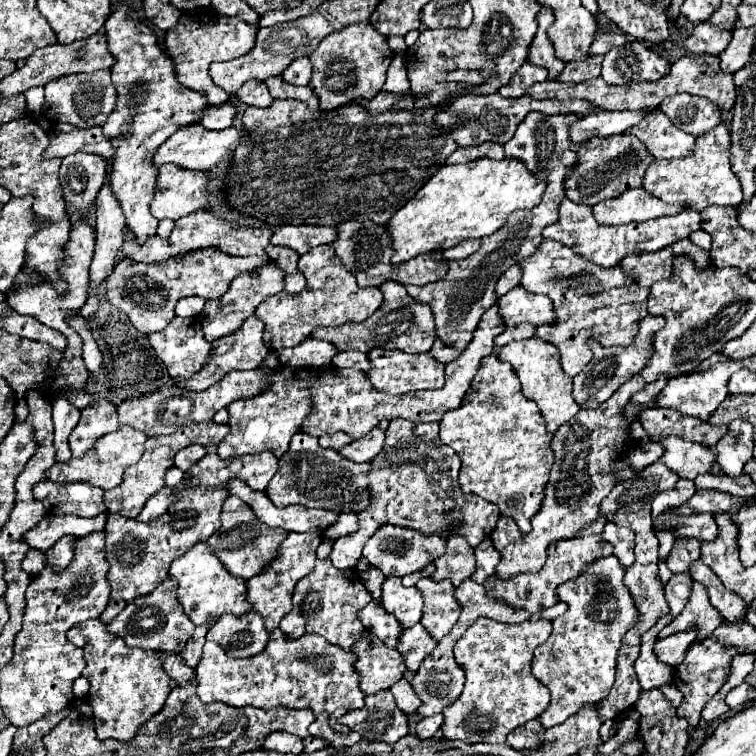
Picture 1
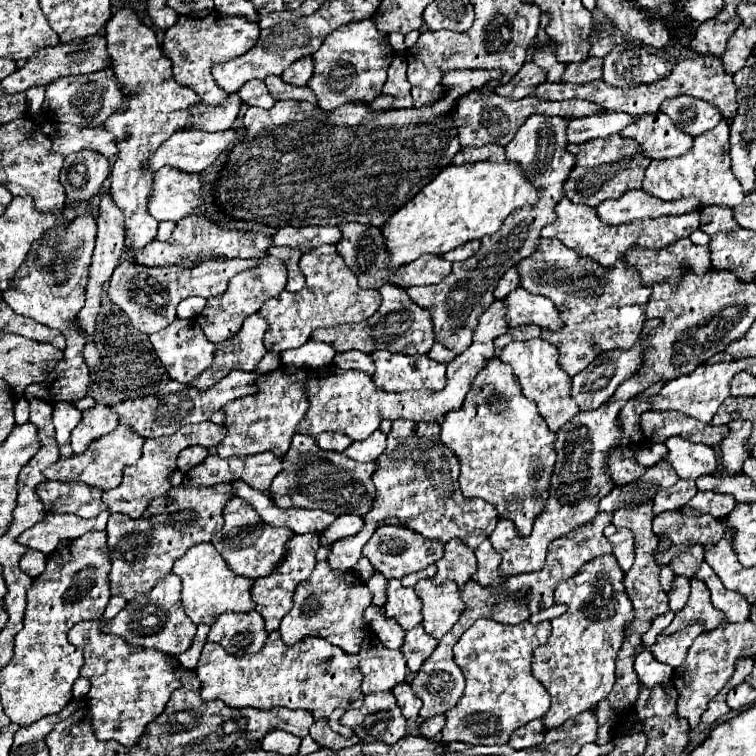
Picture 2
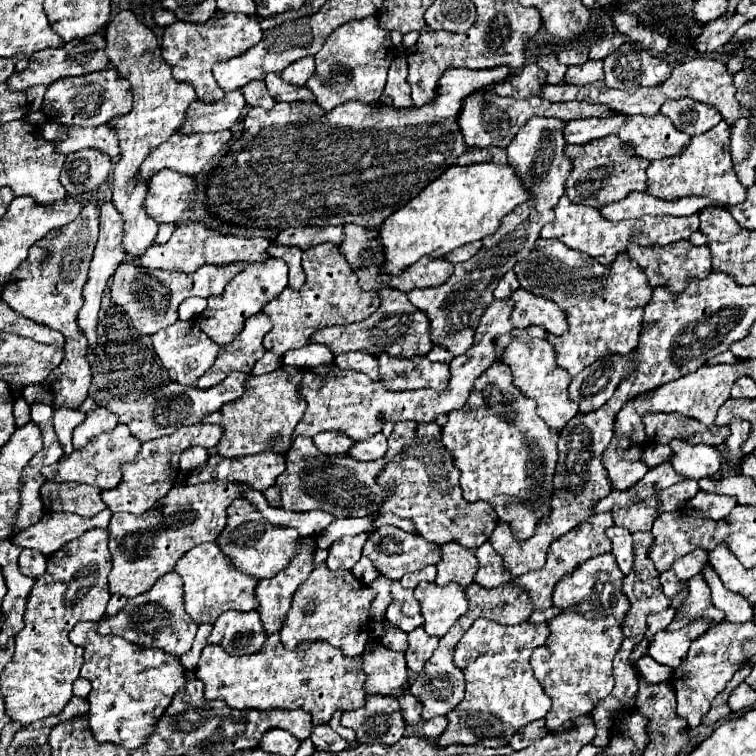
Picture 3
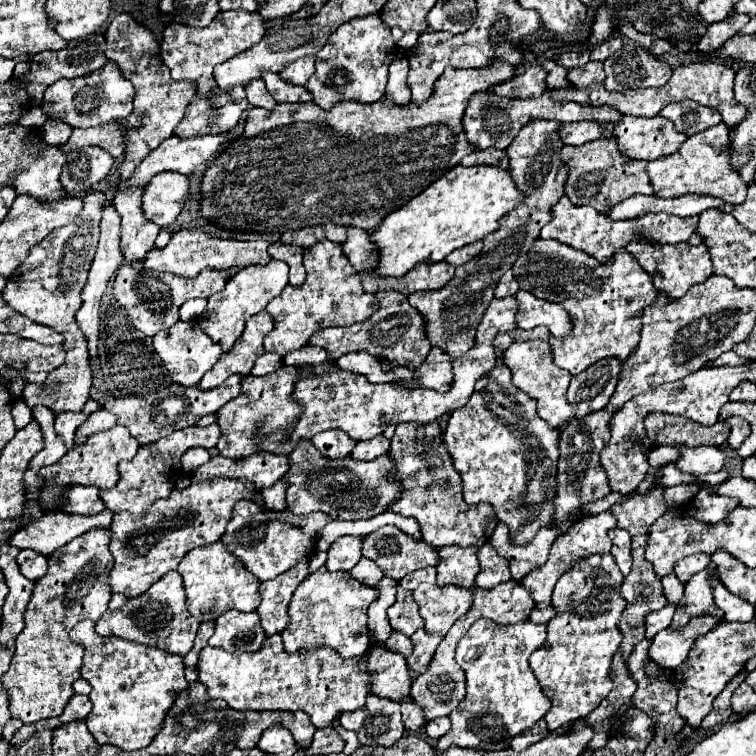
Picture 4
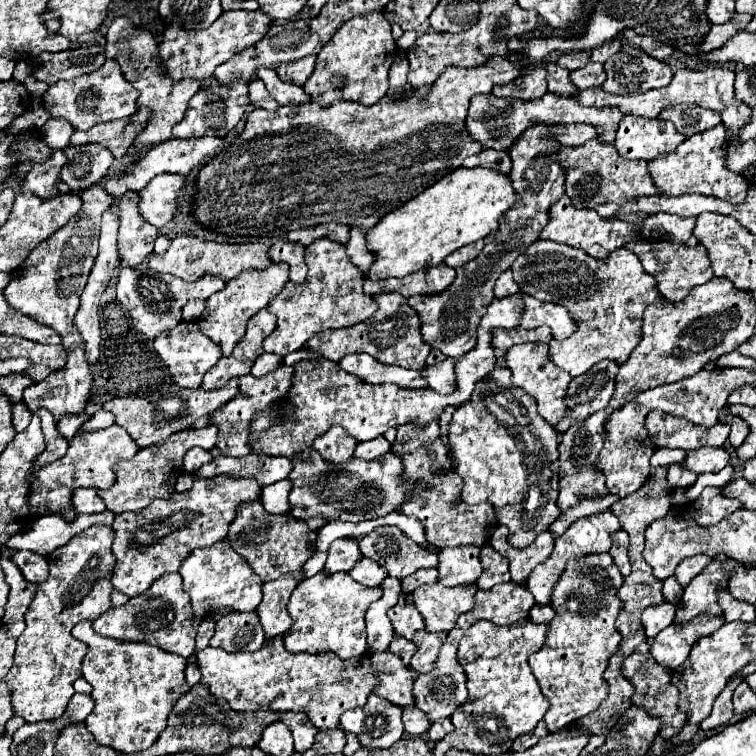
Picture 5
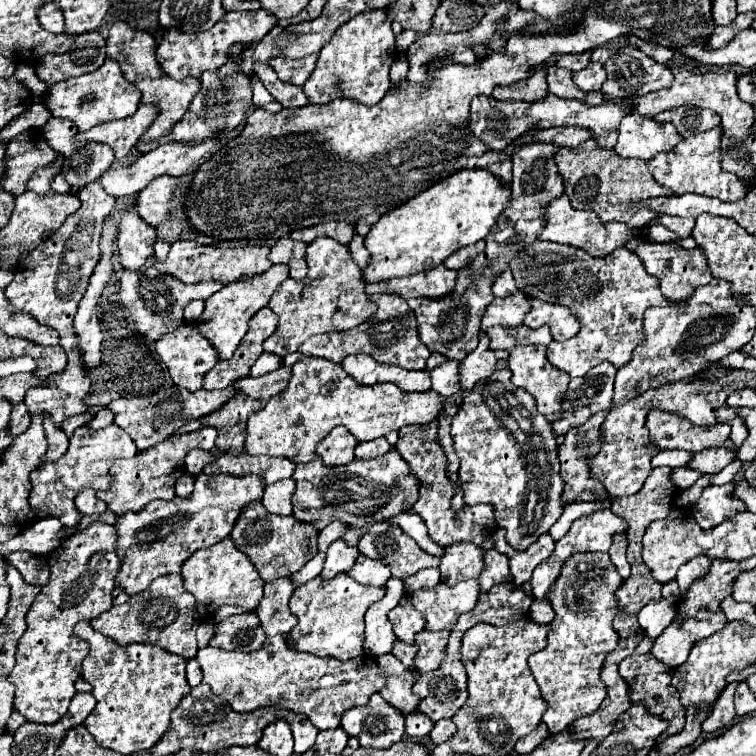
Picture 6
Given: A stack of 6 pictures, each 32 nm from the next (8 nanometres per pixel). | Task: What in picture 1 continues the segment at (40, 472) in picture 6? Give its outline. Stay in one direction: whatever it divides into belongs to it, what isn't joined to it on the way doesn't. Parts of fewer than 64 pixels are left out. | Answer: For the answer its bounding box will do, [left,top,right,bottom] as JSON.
[46,426,146,490]

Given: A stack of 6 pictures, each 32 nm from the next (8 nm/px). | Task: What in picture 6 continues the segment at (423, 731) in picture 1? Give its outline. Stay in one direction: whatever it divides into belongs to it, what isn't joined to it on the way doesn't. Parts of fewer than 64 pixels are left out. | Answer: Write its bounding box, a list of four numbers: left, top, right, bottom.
[430,720,456,744]

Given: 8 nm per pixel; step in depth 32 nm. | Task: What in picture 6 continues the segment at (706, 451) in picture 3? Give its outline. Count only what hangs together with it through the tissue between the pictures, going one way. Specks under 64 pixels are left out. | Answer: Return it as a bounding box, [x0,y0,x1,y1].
[690,448,736,474]

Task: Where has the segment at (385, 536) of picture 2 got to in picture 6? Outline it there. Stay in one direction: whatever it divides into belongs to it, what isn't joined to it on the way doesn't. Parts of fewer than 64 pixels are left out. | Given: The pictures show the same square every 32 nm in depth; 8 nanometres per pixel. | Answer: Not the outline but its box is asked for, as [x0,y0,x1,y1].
[358,524,440,580]

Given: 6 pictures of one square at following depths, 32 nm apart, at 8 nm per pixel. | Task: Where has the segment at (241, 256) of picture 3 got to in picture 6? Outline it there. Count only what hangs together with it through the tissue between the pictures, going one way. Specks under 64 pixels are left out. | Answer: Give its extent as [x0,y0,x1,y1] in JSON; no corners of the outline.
[152,240,272,284]

